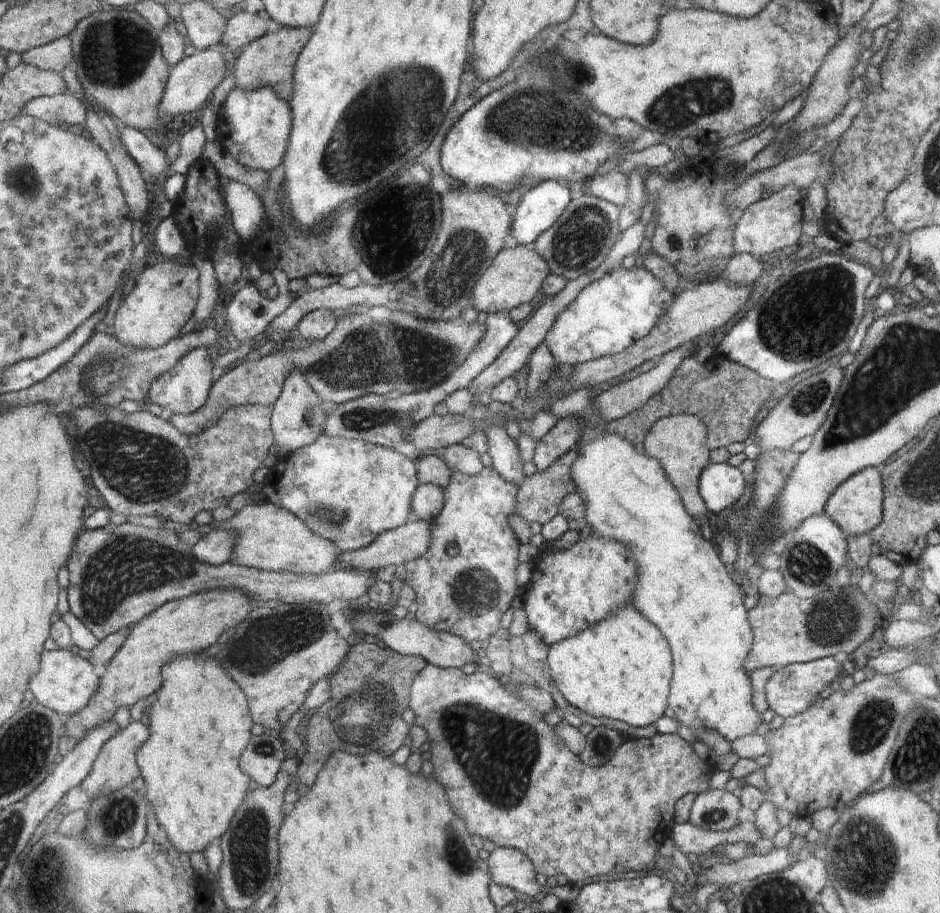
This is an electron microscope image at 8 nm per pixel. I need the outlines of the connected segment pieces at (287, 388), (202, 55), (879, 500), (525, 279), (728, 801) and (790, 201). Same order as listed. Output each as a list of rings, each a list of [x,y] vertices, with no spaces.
[[[299,368],[288,374],[283,383],[280,400],[273,404],[272,414],[272,430],[275,438],[273,452],[278,459],[280,459],[280,451],[292,453],[304,445],[312,444],[322,436],[328,416],[328,412],[322,407],[324,400],[318,396],[317,391],[313,389]]]
[[[208,48],[179,60],[173,68],[173,74],[167,83],[166,93],[160,104],[161,113],[171,119],[177,114],[188,114],[203,108],[202,104],[214,92],[214,88],[226,76],[226,62],[216,48]]]
[[[868,467],[847,478],[830,495],[824,511],[824,514],[838,523],[845,535],[870,534],[883,517],[883,484],[879,468]]]
[[[517,245],[516,248],[502,249],[478,281],[470,307],[479,312],[509,313],[523,302],[537,303],[541,299],[541,286],[548,273],[546,261],[532,246]]]
[[[714,789],[698,794],[691,806],[688,822],[709,831],[727,831],[740,823],[740,799],[736,793]]]
[[[788,185],[772,193],[768,198],[759,198],[740,216],[733,234],[735,254],[750,253],[756,258],[767,259],[783,248],[795,245],[804,234],[801,232],[803,212],[801,200],[805,193],[796,185]]]

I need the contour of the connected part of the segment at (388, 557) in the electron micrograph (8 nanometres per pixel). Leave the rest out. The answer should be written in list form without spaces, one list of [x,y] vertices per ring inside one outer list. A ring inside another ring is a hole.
[[[412,519],[404,525],[400,525],[397,529],[390,529],[381,533],[376,540],[365,546],[364,549],[343,552],[340,554],[338,566],[341,567],[342,563],[349,563],[357,571],[367,572],[378,571],[389,564],[394,564],[394,566],[405,564],[408,561],[420,558],[429,549],[431,538],[429,524]]]

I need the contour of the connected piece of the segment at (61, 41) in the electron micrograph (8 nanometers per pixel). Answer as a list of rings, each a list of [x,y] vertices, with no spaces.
[[[69,35],[56,39],[50,44],[31,48],[21,53],[22,63],[63,74],[64,68],[72,64],[71,38]]]

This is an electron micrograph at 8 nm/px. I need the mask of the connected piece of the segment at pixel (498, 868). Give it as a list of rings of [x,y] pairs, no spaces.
[[[496,847],[487,859],[493,881],[506,885],[520,894],[536,896],[544,891],[544,886],[536,881],[535,866],[521,850],[512,847]]]

